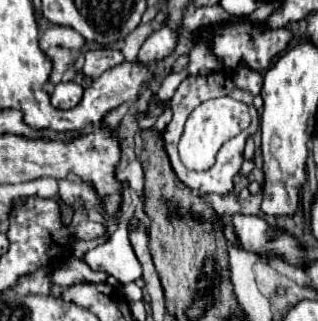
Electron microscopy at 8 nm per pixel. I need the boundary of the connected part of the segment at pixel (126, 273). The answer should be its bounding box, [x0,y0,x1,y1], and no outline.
[83,182,149,284]

